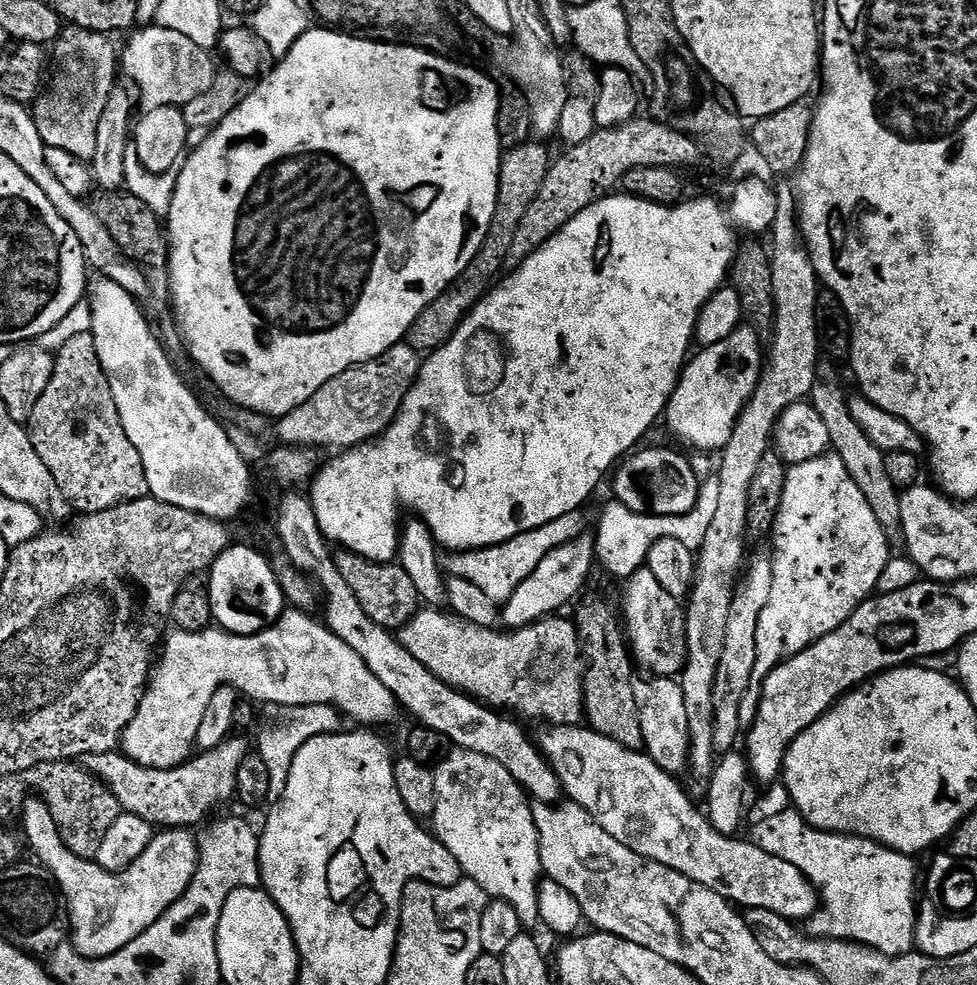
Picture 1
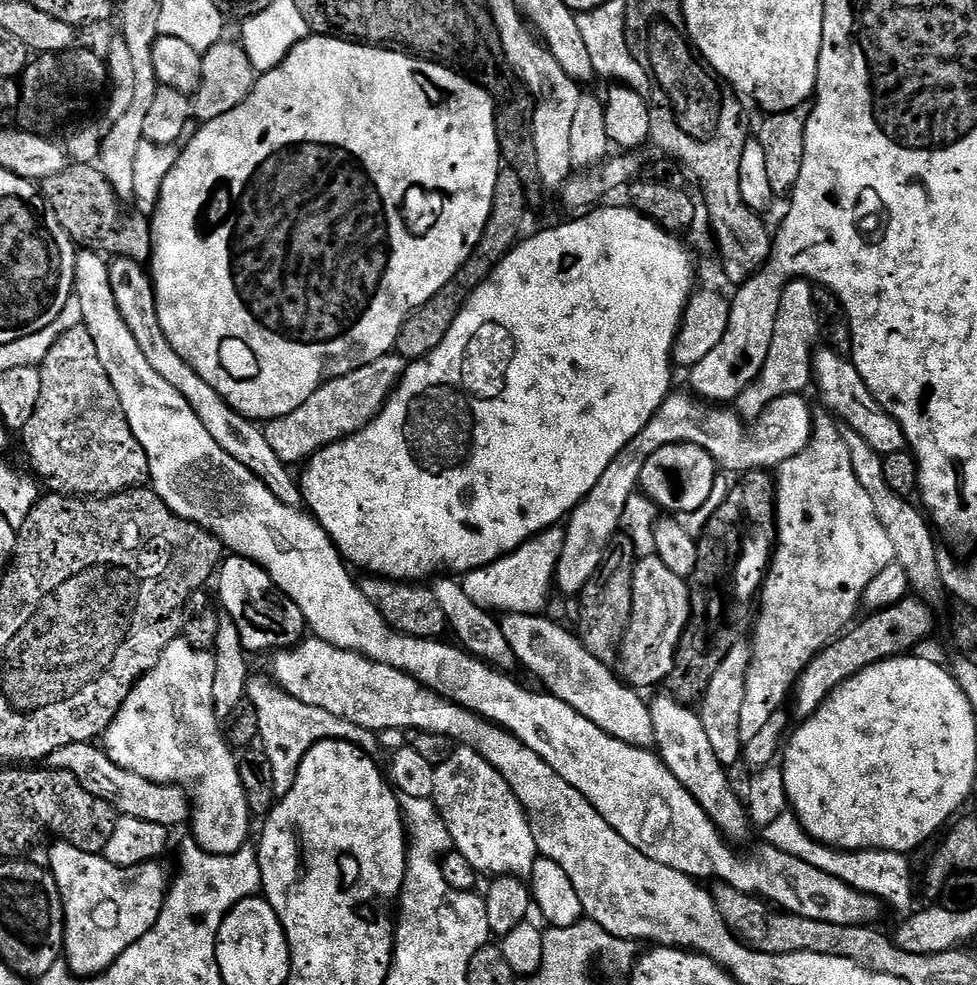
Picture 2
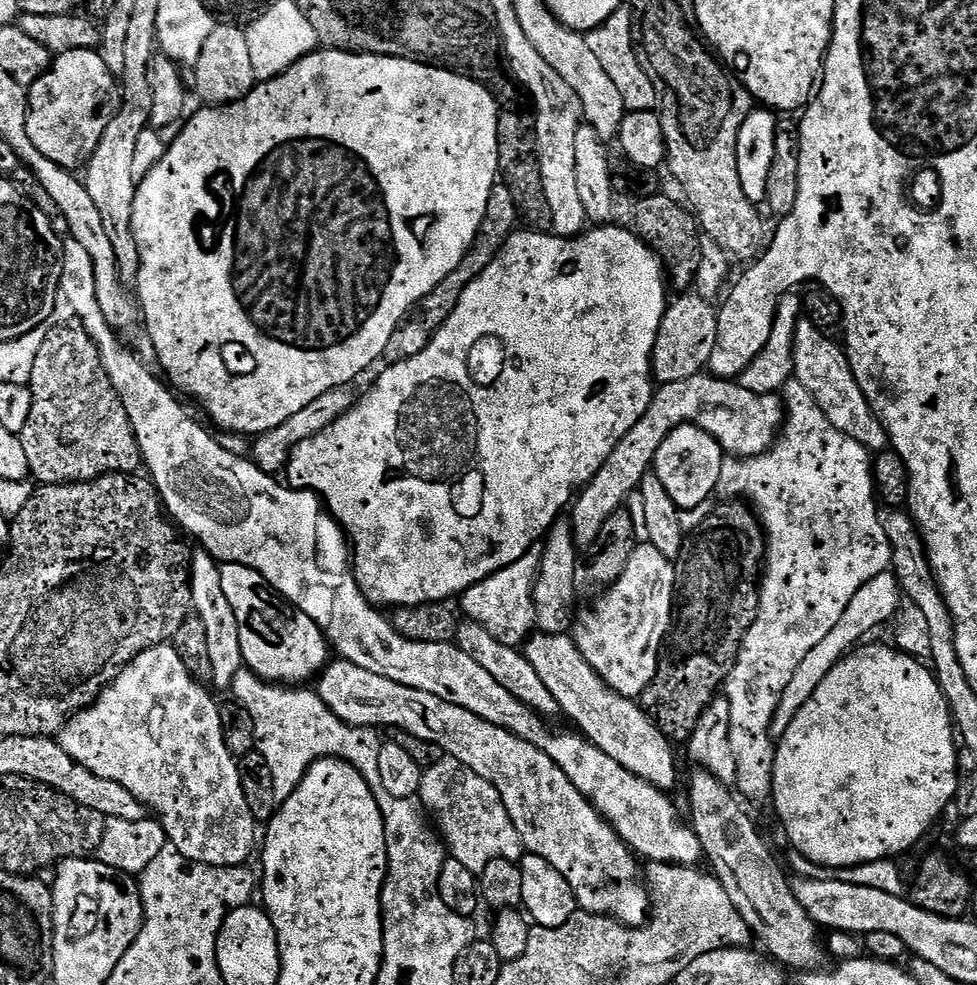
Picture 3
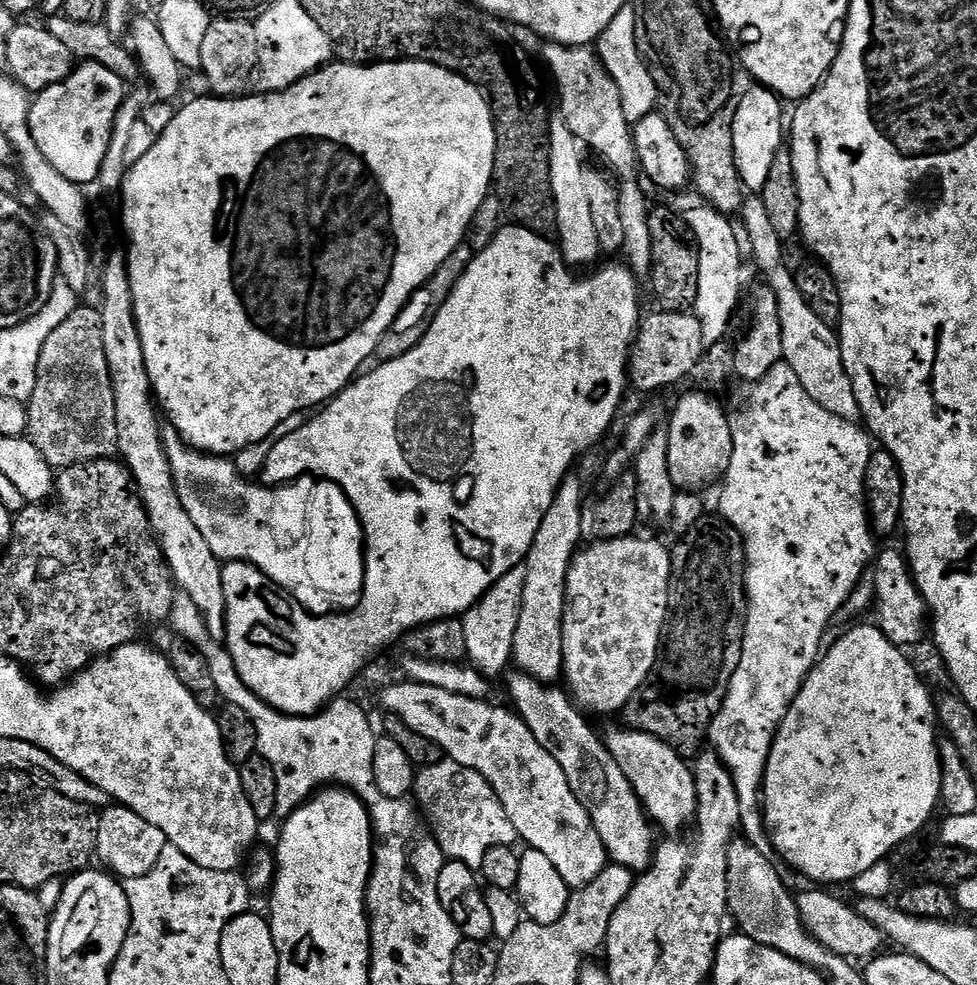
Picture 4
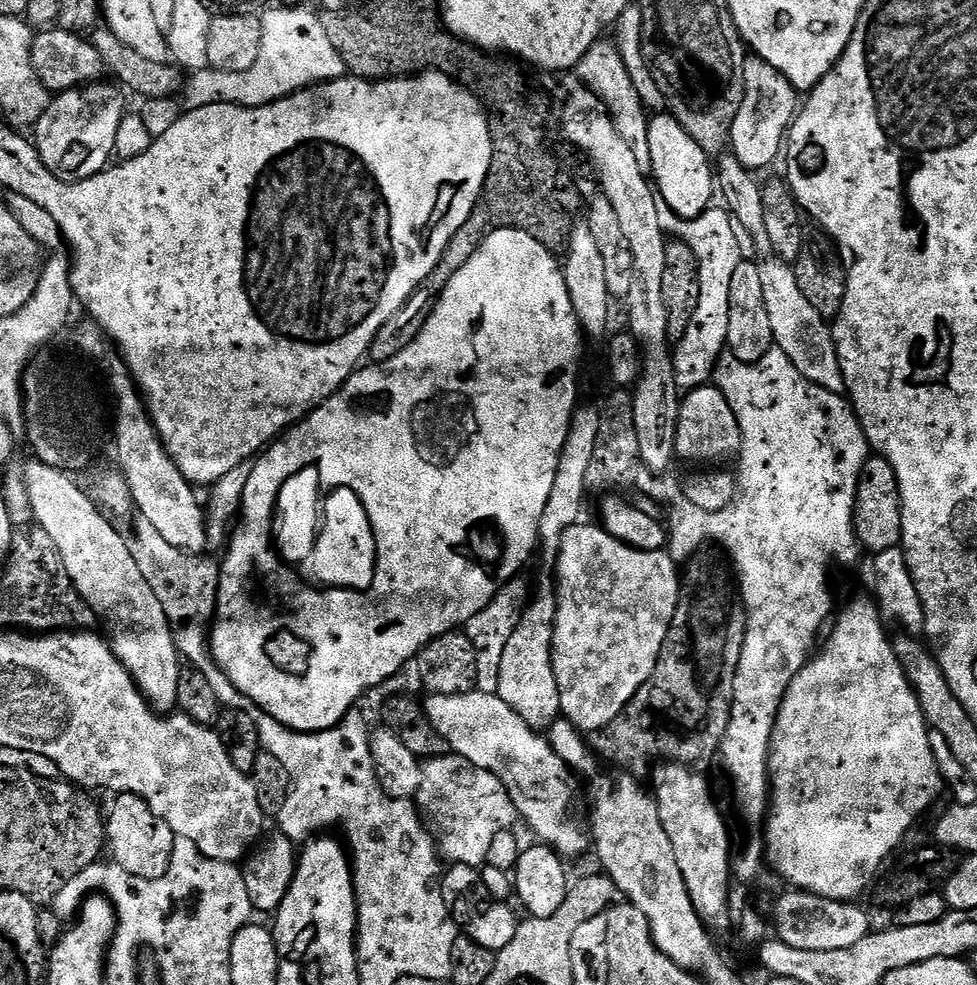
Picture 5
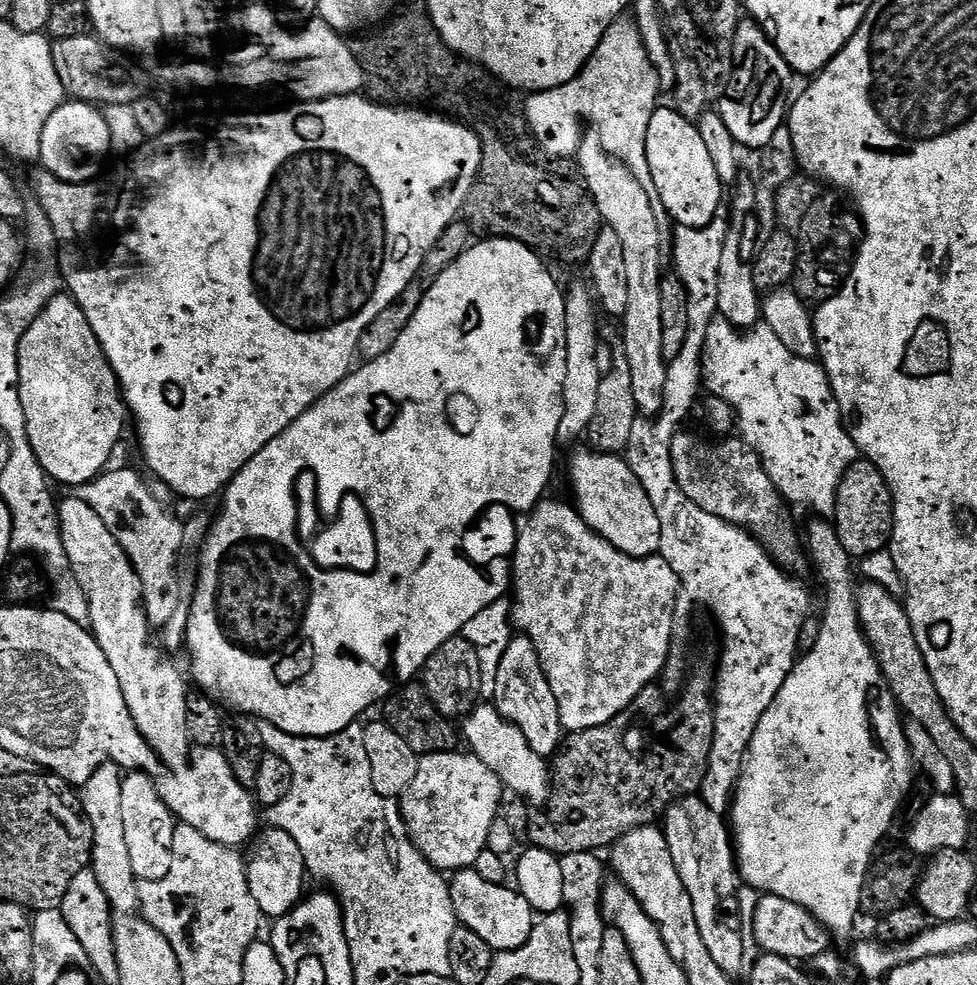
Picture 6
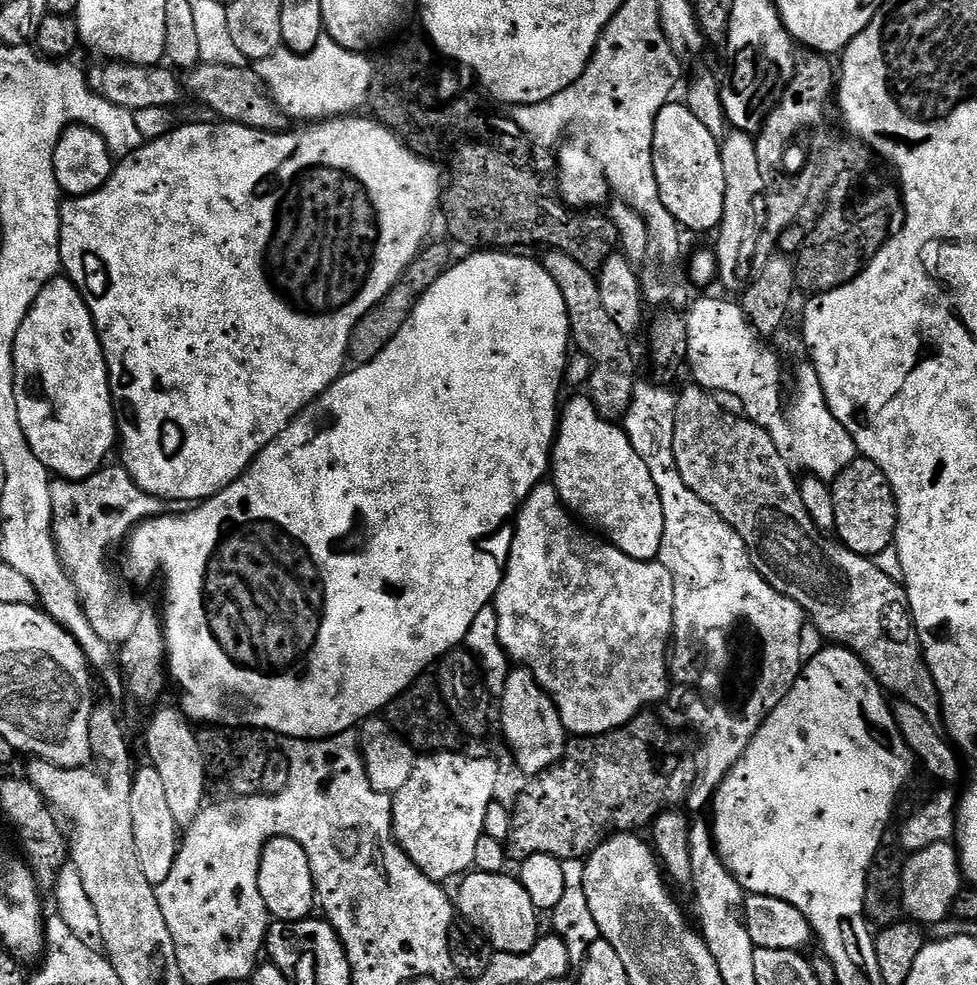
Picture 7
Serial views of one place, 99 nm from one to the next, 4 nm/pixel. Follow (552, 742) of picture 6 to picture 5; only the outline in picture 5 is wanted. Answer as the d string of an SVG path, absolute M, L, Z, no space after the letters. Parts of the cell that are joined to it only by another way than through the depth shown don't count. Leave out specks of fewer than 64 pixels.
M551 579L544 580L540 585L535 585L534 595L530 603L524 609L522 618L510 634L510 642L506 642L506 651L502 653L502 670L498 670L498 690L496 695L526 722L526 726L537 730L547 730L552 727L555 720L561 719L560 695L558 694L558 682L554 678L554 662L552 661L552 635L554 634L554 622L556 621L556 590Z

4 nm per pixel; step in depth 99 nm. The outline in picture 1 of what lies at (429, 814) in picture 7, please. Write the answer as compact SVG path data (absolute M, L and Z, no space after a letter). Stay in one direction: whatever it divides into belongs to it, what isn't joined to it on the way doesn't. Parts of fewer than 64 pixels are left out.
M453 750L449 752L440 764L435 765L436 773L436 809L430 817L431 827L434 829L436 839L442 841L446 846L446 850L450 850L450 854L454 854L454 858L458 858L458 866L461 873L471 883L482 886L484 893L492 900L501 900L510 906L514 906L514 910L518 914L521 925L534 926L540 924L540 907L538 906L538 894L540 893L540 882L542 879L542 869L540 866L540 835L534 826L534 814L532 813L532 804L523 788L512 775L510 770L506 770L506 766L502 766L502 762L494 762L494 758L486 758L486 754L474 754L473 752L465 752L463 750Z

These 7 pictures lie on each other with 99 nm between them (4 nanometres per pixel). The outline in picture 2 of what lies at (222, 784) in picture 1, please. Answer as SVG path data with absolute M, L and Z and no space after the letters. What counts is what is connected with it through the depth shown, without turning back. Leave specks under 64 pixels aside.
M95 743L71 744L65 748L60 748L53 756L48 757L46 764L47 767L57 772L69 772L94 799L107 800L109 806L115 808L117 817L140 818L142 822L154 822L169 830L175 829L175 824L180 824L183 820L185 823L189 819L190 796L183 787L175 784L155 784L144 778L138 778L136 774L130 774L128 770L122 770L120 766L110 762L110 758L105 755L103 749Z

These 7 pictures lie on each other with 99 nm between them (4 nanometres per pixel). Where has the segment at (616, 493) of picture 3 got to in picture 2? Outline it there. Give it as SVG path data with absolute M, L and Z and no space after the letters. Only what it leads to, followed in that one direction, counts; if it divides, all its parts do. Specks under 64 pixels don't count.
M679 390L667 396L662 406L658 406L654 418L650 418L640 433L616 455L614 462L606 466L594 490L590 490L590 494L586 494L582 503L567 517L564 545L554 577L555 587L561 588L566 595L575 597L586 586L586 582L593 580L600 571L612 540L621 531L626 502L637 495L642 466L646 466L646 462L650 462L650 454L658 454L662 446L693 444L709 452L723 471L725 468L728 472L743 474L778 469L782 462L790 462L790 458L802 454L802 450L806 450L812 441L814 414L808 410L803 395L787 396L770 402L768 409L749 427L752 428L749 432L744 429L747 428L745 421L735 411L724 406L705 406L691 395L688 396L683 396Z

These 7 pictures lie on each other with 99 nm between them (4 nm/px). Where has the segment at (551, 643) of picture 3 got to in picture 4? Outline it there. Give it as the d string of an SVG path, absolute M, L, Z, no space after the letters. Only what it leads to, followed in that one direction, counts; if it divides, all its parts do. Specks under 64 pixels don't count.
M627 726L619 727L610 729L608 733L605 731L602 739L607 744L614 762L622 766L649 817L668 832L676 832L683 824L697 818L700 799L696 789L696 774L689 761L687 764L684 761L687 759L681 753L656 736L637 732L635 728Z

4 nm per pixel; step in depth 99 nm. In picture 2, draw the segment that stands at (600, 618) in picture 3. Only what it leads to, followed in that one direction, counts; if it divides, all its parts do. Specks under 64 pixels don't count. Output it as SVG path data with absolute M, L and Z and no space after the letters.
M654 554L637 559L632 579L632 620L618 649L619 671L631 687L645 690L667 681L676 666L676 651L680 649L680 639L688 625L689 615L685 577L666 570L666 565Z

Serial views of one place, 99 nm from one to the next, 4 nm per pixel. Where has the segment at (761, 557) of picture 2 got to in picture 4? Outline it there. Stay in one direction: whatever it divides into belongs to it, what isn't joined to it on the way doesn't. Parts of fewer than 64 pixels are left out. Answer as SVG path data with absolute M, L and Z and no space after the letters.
M719 514L702 517L685 534L684 541L671 549L671 554L672 581L668 591L670 615L662 637L662 655L657 659L648 681L622 709L622 717L627 727L656 736L681 754L696 754L709 739L712 723L718 710L722 710L734 670L738 670L738 662L746 646L748 556L744 552L744 539L740 531Z

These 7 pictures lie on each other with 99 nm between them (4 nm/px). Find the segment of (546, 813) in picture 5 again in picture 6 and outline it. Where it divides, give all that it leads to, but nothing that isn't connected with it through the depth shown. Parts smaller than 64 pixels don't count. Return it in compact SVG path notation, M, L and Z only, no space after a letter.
M488 702L473 708L463 724L462 736L466 744L469 744L467 747L471 755L486 762L496 772L496 776L509 793L517 792L518 795L525 796L532 804L547 805L550 799L549 761L545 757L534 754L534 750L530 750L530 742L526 742L518 726L502 718L498 709Z

